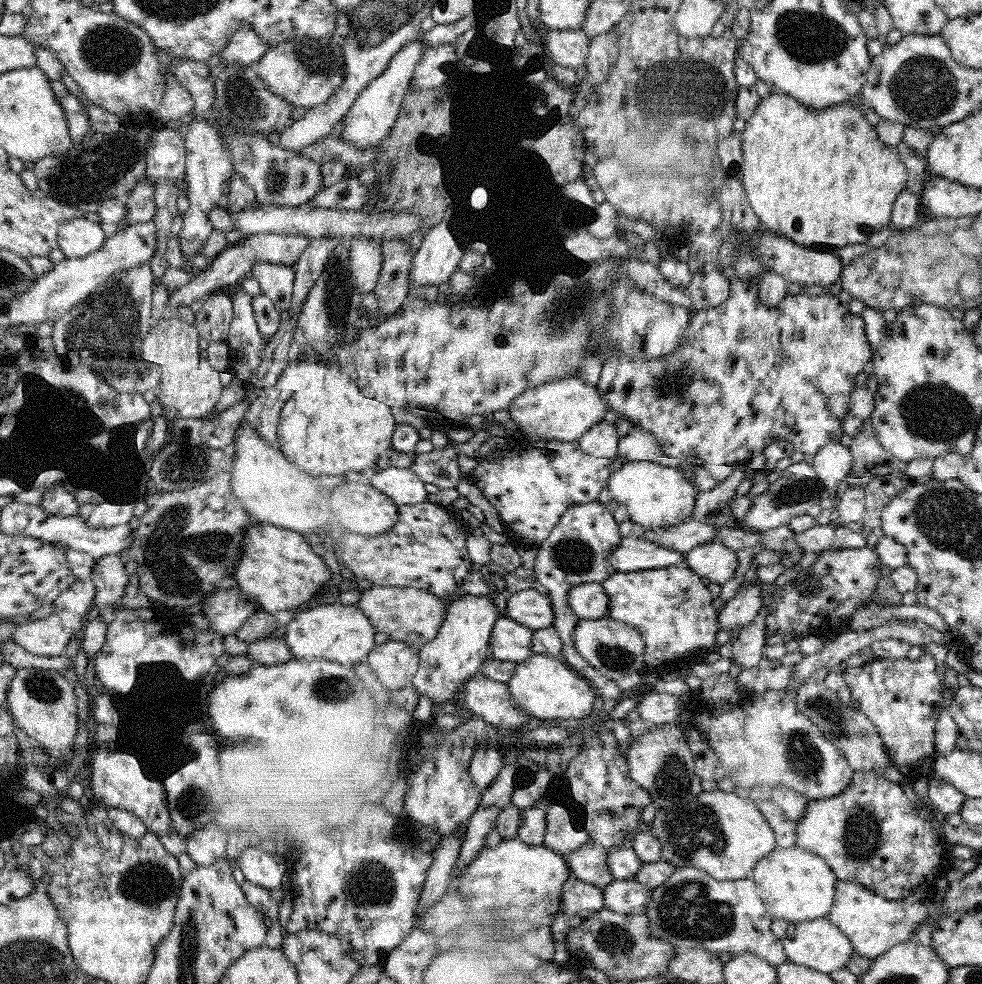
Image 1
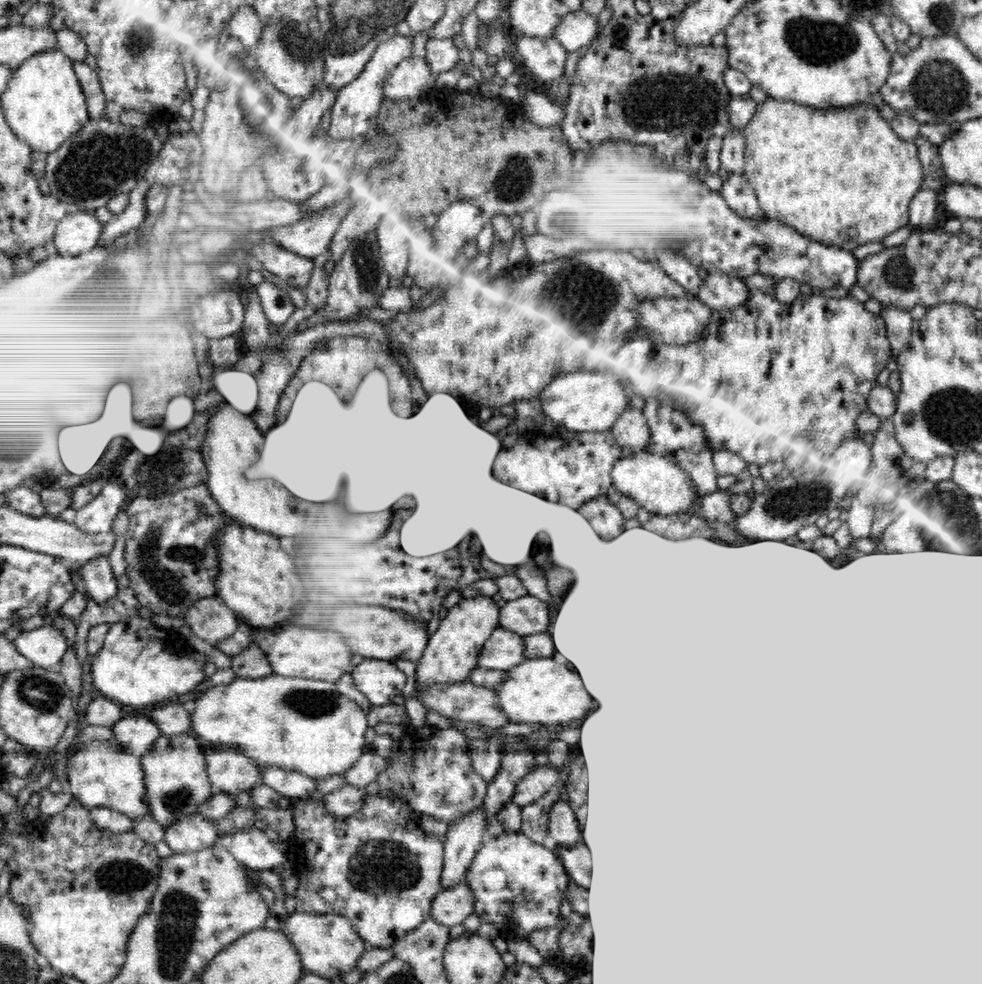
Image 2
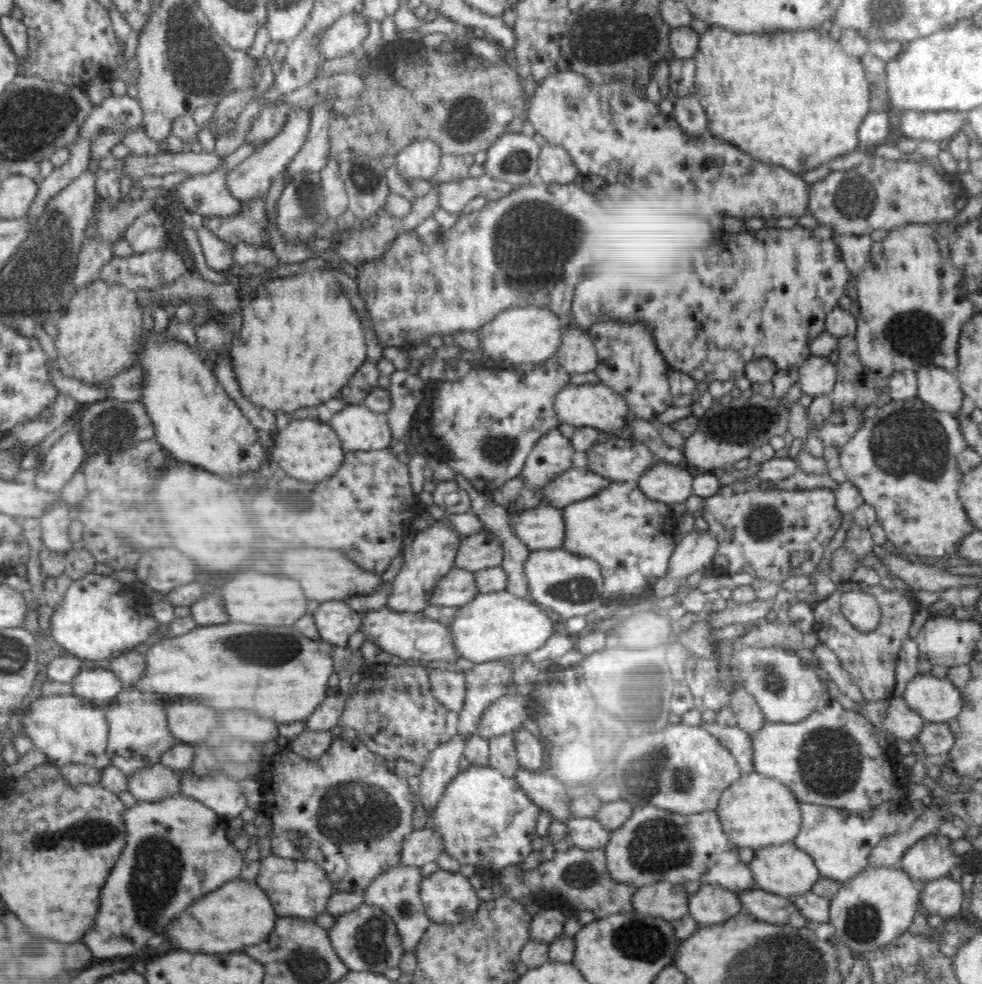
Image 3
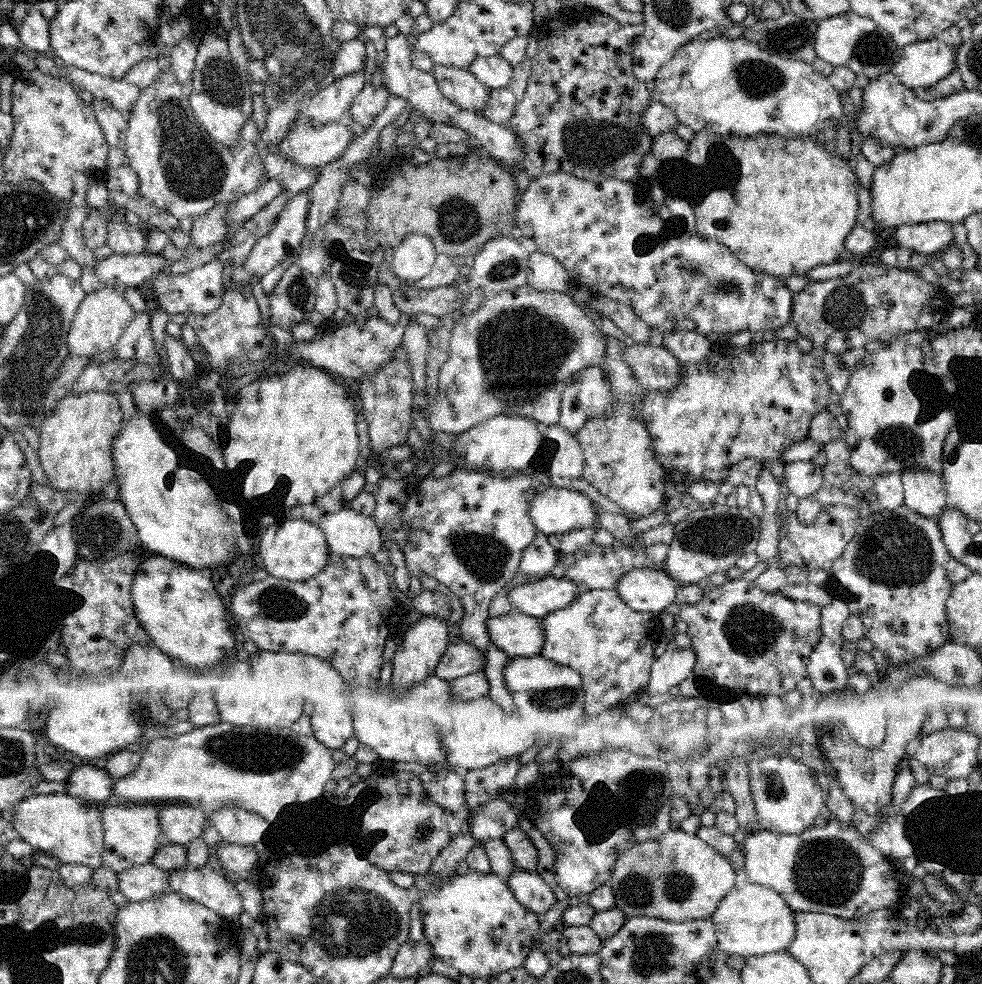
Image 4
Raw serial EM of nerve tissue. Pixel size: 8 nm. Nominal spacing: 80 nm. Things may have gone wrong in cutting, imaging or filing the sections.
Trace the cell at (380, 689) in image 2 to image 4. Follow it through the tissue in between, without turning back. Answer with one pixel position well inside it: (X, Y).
(333, 724)

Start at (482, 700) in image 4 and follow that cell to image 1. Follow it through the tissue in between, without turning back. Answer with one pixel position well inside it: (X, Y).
(544, 687)

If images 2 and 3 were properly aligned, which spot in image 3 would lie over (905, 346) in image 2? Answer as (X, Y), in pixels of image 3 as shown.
(866, 271)

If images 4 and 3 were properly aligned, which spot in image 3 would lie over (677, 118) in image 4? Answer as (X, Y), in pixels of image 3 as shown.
(683, 8)

